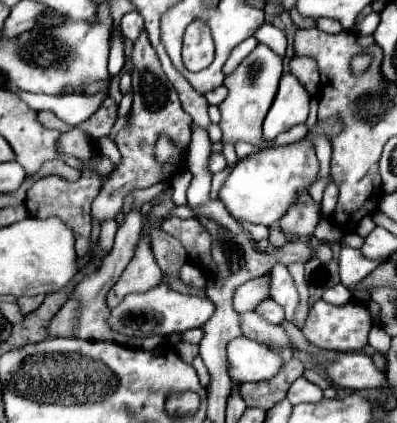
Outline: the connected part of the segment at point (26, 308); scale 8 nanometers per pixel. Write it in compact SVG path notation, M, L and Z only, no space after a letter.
M37 294L37 296L21 296L21 298L17 300L17 306L21 308L23 314L29 314L29 312L33 312L35 308L39 308L41 302L43 302L43 294Z

